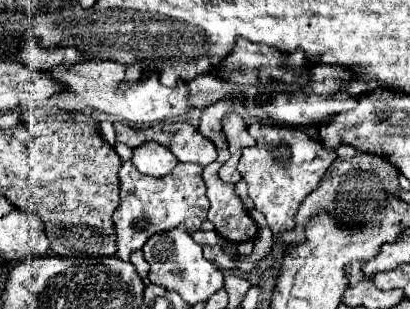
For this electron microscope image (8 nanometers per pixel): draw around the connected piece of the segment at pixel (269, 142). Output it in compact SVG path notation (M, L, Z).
M255 122L249 126L249 134L257 140L257 144L243 150L239 172L247 182L249 198L253 200L255 208L265 214L269 228L277 236L295 228L297 208L301 206L303 198L319 186L329 164L337 158L337 152L327 148L317 136L283 124Z

